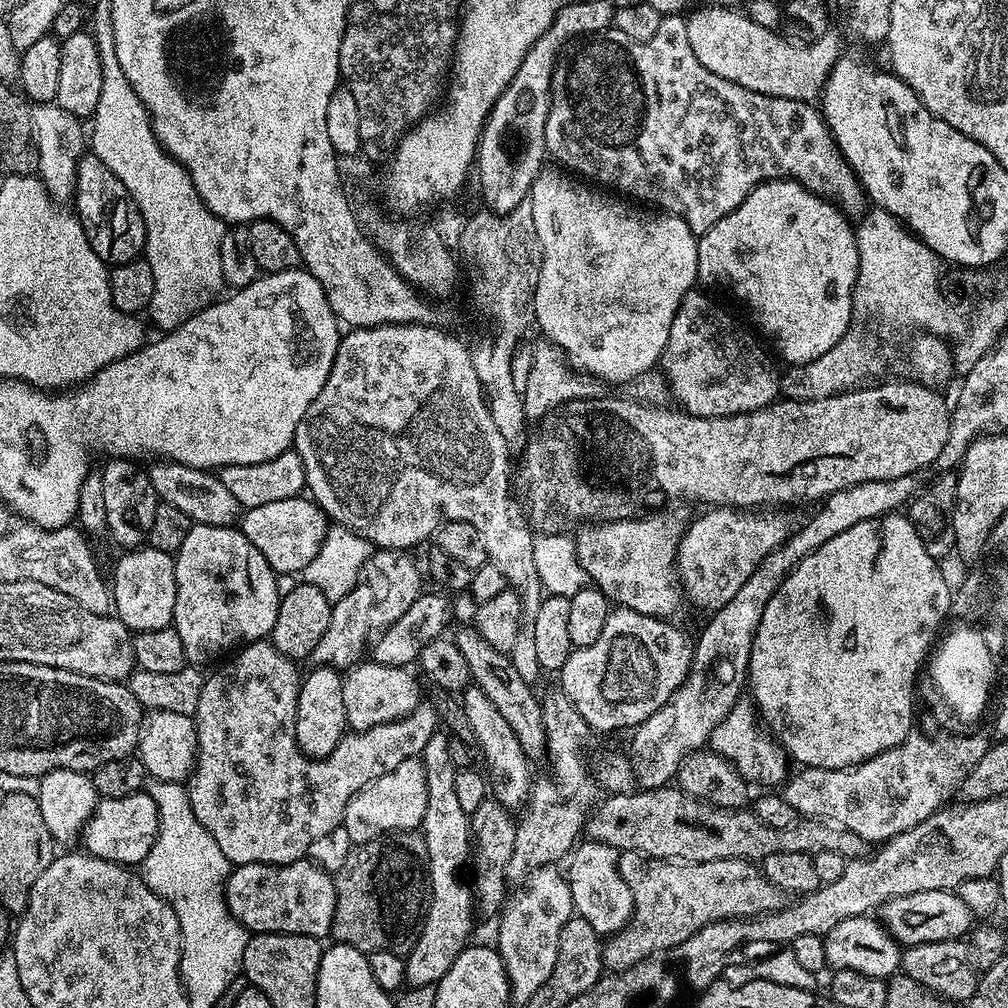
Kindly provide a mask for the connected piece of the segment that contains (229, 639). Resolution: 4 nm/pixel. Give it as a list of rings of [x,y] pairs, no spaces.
[[[193,523],[174,559],[176,601],[171,627],[182,638],[189,665],[204,666],[219,652],[231,653],[271,633],[281,597],[276,585],[277,572],[239,527]]]

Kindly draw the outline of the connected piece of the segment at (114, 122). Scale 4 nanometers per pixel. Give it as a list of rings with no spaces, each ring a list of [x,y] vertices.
[[[110,38],[100,44],[100,57],[102,95],[98,98],[96,114],[90,120],[90,152],[106,162],[110,170],[114,170],[122,186],[126,186],[135,211],[144,219],[146,242],[143,255],[154,274],[154,294],[146,312],[147,315],[152,315],[152,320],[158,327],[164,328],[160,330],[171,330],[186,322],[200,309],[208,307],[217,295],[215,292],[225,287],[220,251],[226,224],[205,206],[188,171],[158,142],[146,106],[138,98],[138,94],[134,94],[134,86],[130,86],[130,78],[126,78],[122,65],[118,63],[116,47]]]

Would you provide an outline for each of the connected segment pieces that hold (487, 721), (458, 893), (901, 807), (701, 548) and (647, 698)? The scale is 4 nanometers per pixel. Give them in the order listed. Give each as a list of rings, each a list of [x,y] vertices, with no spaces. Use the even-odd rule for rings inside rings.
[[[469,686],[462,693],[462,703],[466,710],[466,718],[470,722],[470,730],[474,730],[476,744],[484,751],[484,760],[488,763],[487,771],[490,773],[490,792],[494,799],[509,810],[520,810],[527,805],[529,795],[534,783],[534,775],[528,767],[528,756],[518,746],[518,738],[514,738],[514,730],[502,718],[502,713],[482,694],[482,690],[475,686]]]
[[[438,730],[430,742],[426,742],[422,753],[426,770],[426,814],[422,835],[428,851],[430,899],[428,913],[424,916],[424,928],[404,962],[404,979],[413,988],[439,984],[446,970],[450,970],[454,958],[469,947],[468,935],[472,932],[473,885],[464,881],[463,872],[464,864],[466,868],[470,860],[470,816],[462,810],[454,791],[456,772],[448,741],[449,737]]]
[[[909,738],[840,775],[827,768],[801,767],[784,781],[782,795],[794,806],[797,817],[834,822],[835,827],[850,830],[865,842],[883,842],[939,812],[950,792],[982,758],[985,748],[977,739],[933,743],[929,738]],[[835,784],[848,788],[836,793]]]
[[[712,506],[704,510],[693,524],[691,521],[685,527],[684,537],[680,539],[680,545],[676,551],[676,570],[683,595],[687,599],[689,596],[698,607],[708,608],[707,610],[715,610],[726,605],[730,598],[734,598],[734,594],[738,594],[742,582],[746,582],[746,578],[754,574],[758,562],[762,562],[762,558],[766,558],[770,550],[782,546],[782,542],[786,542],[786,538],[793,532],[793,525],[788,525],[787,518],[780,512],[783,511]]]
[[[617,607],[609,611],[606,627],[603,628],[598,642],[593,642],[591,646],[573,648],[570,658],[566,658],[566,666],[558,670],[558,684],[568,695],[580,717],[587,722],[589,729],[596,731],[597,728],[600,732],[612,732],[615,728],[631,729],[648,715],[658,711],[683,685],[691,670],[694,640],[672,623],[676,622]]]

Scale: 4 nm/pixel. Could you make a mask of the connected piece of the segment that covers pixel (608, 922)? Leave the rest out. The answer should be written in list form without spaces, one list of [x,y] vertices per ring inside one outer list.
[[[585,839],[572,849],[567,864],[566,875],[575,915],[586,918],[601,938],[621,932],[632,919],[632,895],[620,873],[617,849]]]

